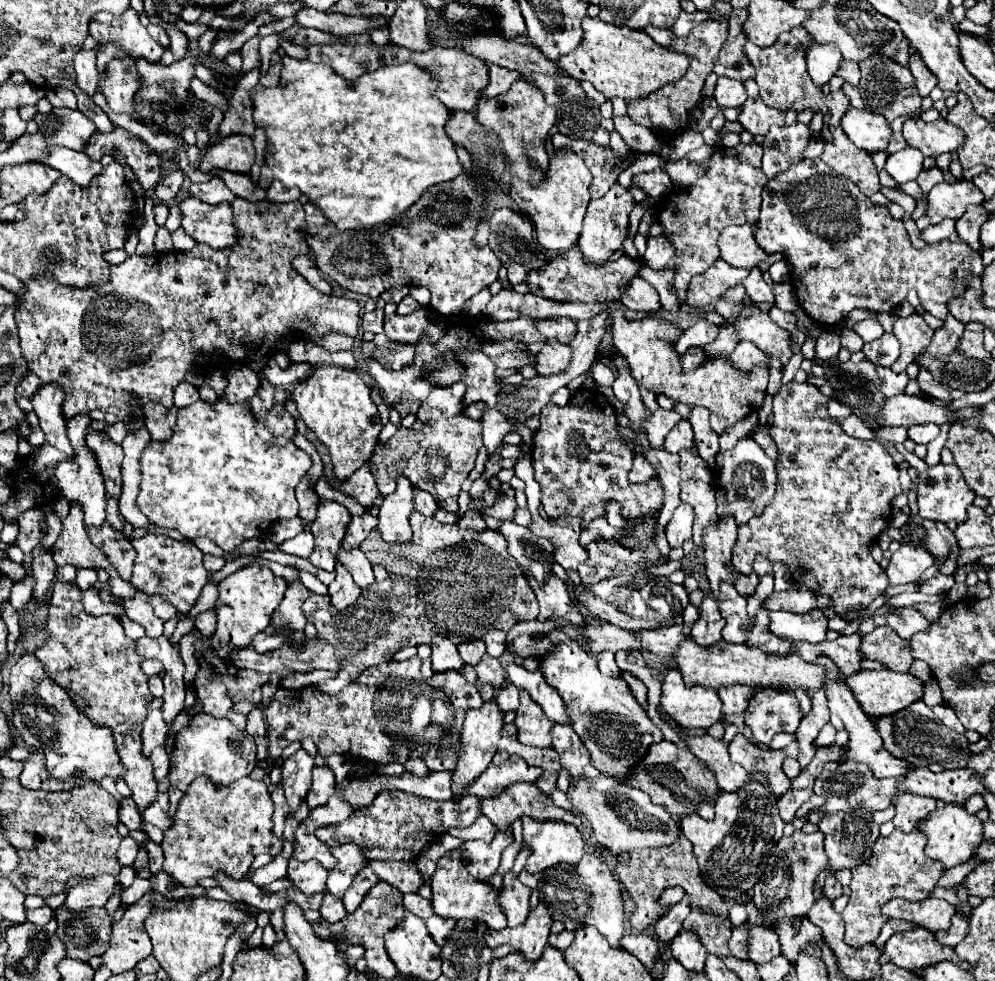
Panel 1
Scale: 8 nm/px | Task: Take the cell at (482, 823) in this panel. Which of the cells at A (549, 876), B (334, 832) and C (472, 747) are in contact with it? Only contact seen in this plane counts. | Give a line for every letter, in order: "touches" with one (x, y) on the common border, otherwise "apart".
A: apart
B: touches (463, 827)
C: apart

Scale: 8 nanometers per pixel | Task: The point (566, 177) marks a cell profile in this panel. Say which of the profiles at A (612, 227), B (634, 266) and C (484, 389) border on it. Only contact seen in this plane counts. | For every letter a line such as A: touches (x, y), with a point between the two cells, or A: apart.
A: touches (583, 220)
B: touches (564, 250)
C: apart

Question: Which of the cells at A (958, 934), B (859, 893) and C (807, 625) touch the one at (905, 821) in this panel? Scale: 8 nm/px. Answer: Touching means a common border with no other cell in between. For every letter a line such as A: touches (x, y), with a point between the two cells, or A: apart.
A: apart
B: touches (904, 831)
C: apart

